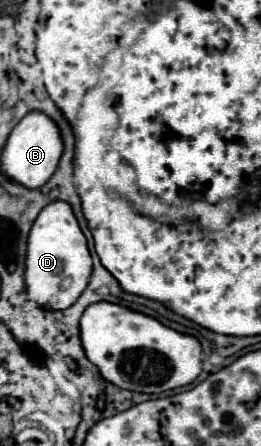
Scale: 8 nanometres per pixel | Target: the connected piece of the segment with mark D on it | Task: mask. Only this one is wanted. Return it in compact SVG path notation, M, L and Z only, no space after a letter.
M63 201L49 203L39 213L29 231L25 277L23 277L27 299L49 311L67 309L79 299L79 295L87 287L91 269L93 263L87 249L87 239L81 233L71 207L67 207L67 203Z

